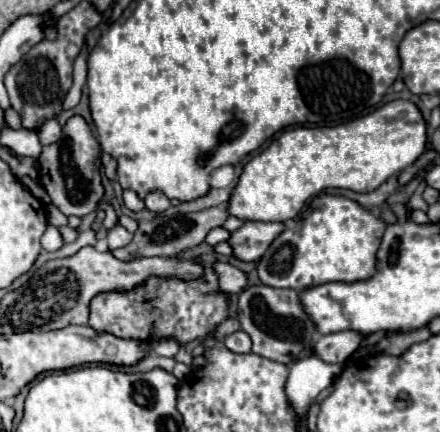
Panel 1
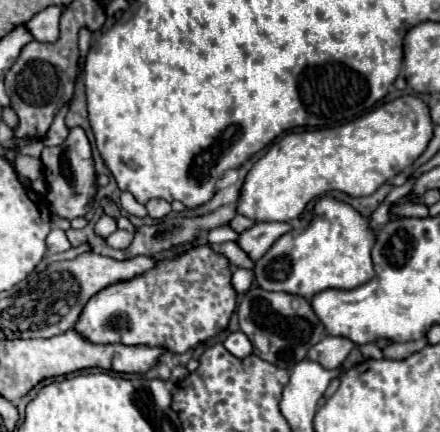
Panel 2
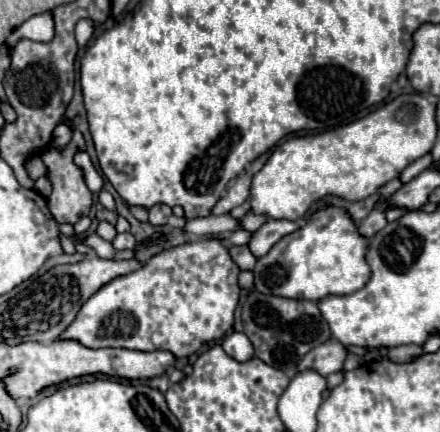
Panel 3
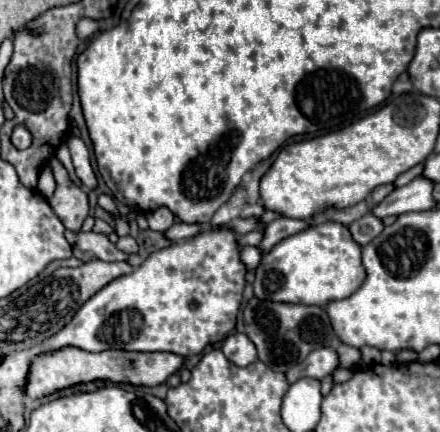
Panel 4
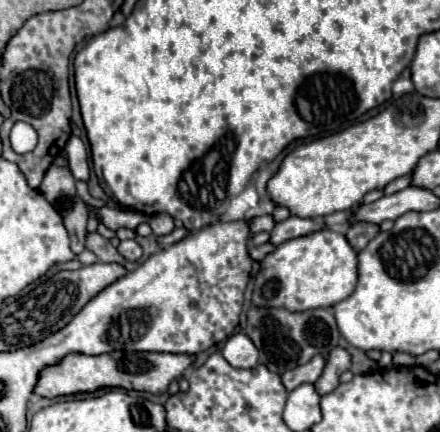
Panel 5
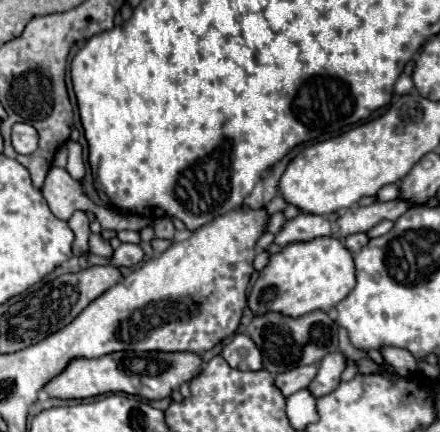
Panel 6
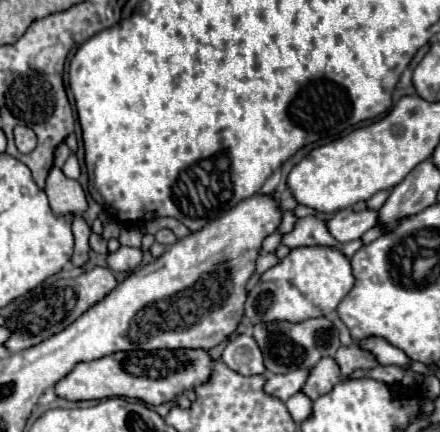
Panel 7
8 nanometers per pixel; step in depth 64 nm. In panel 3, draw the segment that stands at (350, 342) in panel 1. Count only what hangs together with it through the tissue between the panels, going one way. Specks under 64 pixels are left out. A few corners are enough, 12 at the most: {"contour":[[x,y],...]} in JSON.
{"contour":[[338,340],[312,348],[298,370],[340,372],[348,350]]}

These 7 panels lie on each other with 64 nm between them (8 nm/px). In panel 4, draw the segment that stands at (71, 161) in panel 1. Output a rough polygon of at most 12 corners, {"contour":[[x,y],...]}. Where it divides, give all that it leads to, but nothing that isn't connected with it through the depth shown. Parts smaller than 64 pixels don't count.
{"contour":[[56,156],[46,166],[56,178],[48,200],[68,230],[90,212],[86,190],[70,180]]}

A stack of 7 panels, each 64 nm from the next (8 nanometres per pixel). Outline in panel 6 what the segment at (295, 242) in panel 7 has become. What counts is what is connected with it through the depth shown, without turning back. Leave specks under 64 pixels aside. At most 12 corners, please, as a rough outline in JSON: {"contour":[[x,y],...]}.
{"contour":[[298,214],[276,234],[274,242],[286,246],[318,236],[330,236],[324,216]]}

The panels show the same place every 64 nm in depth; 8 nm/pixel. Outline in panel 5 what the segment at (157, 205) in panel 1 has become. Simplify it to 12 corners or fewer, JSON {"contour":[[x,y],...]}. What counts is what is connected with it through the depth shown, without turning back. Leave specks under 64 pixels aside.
{"contour":[[164,212],[148,220],[156,236],[174,230],[174,218]]}

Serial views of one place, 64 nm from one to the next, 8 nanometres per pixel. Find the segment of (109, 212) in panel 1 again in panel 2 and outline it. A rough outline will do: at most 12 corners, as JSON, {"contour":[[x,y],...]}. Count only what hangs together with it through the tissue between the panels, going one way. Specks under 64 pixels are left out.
{"contour":[[104,214],[96,222],[96,234],[108,238],[116,230],[116,220]]}

